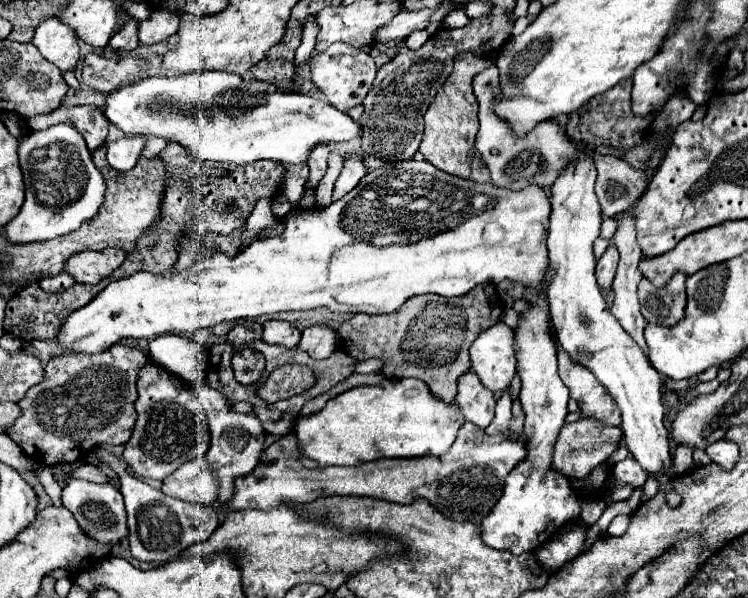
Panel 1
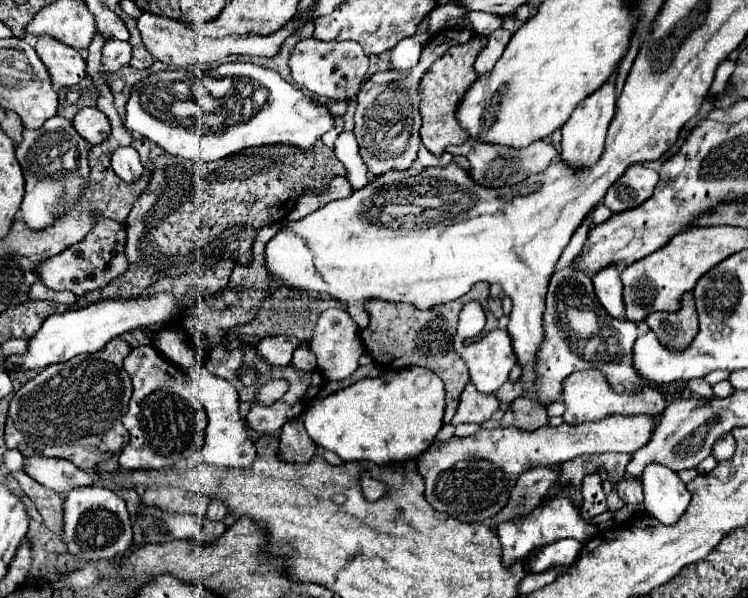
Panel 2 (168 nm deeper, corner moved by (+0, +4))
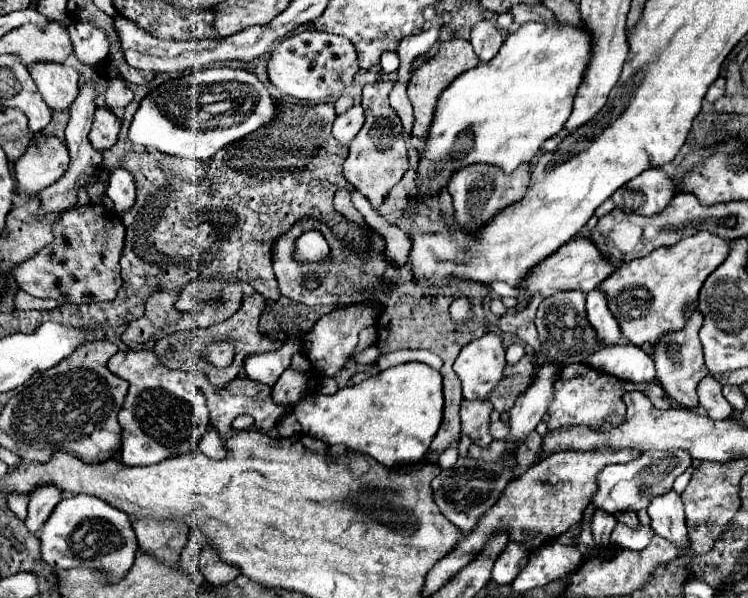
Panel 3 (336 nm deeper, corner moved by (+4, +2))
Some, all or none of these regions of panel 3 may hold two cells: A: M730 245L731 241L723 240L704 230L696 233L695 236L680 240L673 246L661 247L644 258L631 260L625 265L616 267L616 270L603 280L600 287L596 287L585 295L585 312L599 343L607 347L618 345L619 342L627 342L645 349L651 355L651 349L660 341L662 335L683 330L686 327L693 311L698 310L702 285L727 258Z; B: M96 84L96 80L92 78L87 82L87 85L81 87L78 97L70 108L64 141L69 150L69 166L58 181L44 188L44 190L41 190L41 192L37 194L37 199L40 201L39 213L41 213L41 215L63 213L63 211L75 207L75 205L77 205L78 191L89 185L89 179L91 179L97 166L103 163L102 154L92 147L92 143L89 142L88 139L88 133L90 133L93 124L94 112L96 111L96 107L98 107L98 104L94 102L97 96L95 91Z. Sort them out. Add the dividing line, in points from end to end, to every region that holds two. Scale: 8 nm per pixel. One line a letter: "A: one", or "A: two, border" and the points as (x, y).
A: two, border (598, 288), (605, 295), (608, 309), (622, 335), (622, 341)
B: one

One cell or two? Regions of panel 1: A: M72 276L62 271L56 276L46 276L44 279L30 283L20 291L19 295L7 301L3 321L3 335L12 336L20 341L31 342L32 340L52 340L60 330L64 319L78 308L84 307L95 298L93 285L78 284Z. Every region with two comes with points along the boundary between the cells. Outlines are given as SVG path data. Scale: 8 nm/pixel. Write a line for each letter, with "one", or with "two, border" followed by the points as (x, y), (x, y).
A: two, border (39, 281), (39, 287), (50, 293), (61, 292), (69, 288)

